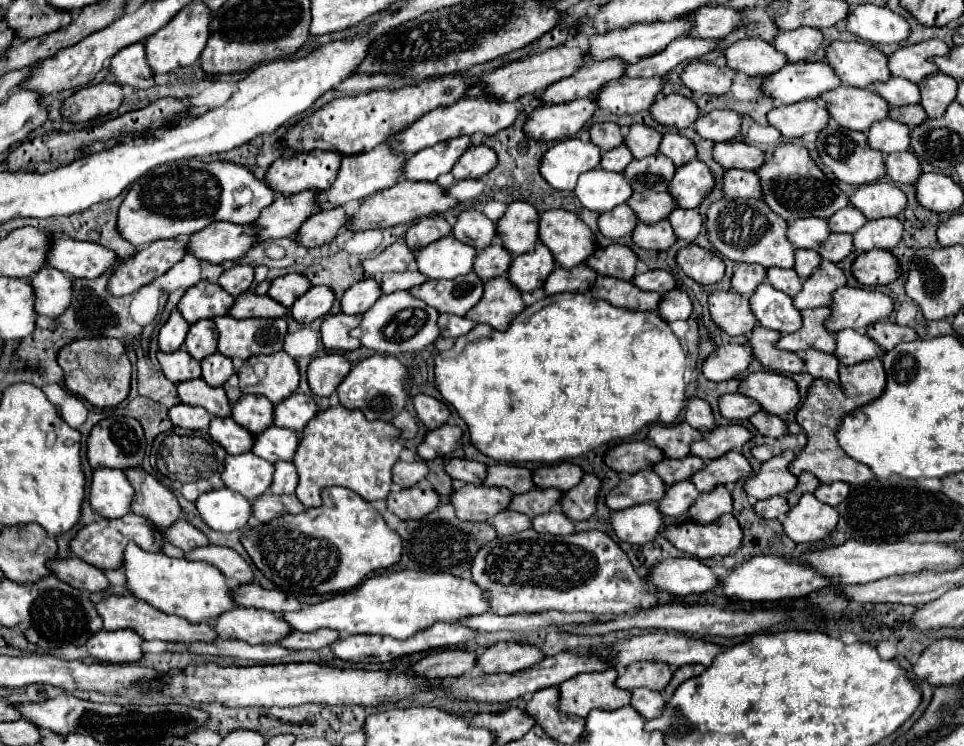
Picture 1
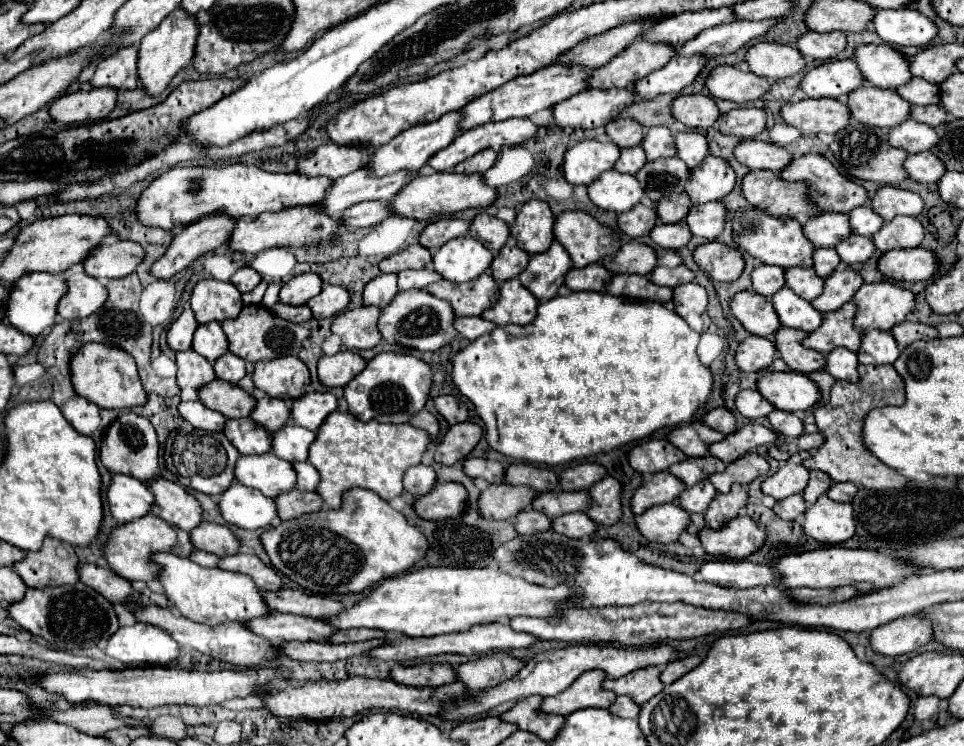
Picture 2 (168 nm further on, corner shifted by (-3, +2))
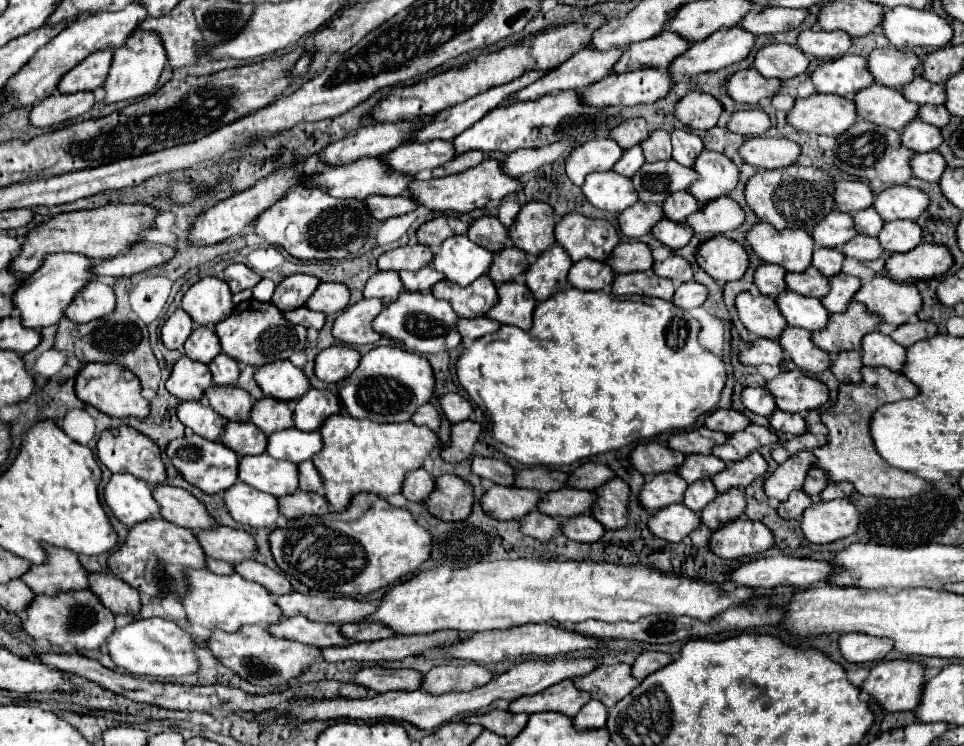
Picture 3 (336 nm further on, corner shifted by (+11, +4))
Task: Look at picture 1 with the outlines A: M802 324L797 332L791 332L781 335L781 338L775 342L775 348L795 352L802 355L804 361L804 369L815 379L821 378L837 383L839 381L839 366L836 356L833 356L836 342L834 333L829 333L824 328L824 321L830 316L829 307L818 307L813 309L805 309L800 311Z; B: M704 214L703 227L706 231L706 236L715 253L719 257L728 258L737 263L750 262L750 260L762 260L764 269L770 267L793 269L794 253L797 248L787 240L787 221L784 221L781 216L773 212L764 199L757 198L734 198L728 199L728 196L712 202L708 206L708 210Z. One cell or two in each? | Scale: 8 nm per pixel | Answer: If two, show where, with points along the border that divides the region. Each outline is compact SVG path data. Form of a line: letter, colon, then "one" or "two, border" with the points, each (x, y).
A: two, border (832, 353), (809, 348), (801, 354)
B: one

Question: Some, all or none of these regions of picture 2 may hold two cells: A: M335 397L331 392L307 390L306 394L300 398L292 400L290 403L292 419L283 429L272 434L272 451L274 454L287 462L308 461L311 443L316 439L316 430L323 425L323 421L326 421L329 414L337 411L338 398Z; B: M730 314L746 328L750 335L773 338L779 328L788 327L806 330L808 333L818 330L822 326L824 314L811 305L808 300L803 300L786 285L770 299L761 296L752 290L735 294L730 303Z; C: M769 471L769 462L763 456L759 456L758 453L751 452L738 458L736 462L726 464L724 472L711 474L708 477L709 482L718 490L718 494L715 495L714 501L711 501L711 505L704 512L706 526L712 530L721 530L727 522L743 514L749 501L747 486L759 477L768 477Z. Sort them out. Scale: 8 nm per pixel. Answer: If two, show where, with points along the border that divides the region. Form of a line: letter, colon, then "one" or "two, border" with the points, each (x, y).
A: two, border (291, 420), (298, 425), (315, 431)
B: two, border (770, 299), (776, 313), (782, 326)
C: two, border (746, 486), (735, 484), (728, 491), (718, 493)

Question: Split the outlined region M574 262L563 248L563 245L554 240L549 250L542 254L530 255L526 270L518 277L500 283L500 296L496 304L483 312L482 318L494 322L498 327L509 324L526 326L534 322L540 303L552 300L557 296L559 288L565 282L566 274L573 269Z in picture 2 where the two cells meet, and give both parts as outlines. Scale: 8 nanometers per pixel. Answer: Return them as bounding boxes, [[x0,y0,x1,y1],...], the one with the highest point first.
[[518,240,574,303],[482,277,539,327]]

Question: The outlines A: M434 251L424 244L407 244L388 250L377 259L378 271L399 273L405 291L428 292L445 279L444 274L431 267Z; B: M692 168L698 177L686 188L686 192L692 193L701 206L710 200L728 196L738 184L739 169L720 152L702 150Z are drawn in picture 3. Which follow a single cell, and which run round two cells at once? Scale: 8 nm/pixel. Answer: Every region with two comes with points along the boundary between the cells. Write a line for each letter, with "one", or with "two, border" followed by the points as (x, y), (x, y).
A: two, border (429, 265), (424, 265), (415, 270), (400, 270), (398, 272)
B: one

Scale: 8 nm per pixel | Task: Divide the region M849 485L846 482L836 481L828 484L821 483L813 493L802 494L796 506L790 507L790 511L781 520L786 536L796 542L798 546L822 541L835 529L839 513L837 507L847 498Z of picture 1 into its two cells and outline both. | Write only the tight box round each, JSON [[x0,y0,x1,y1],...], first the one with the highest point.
[[813,481,849,507],[781,493,839,546]]

